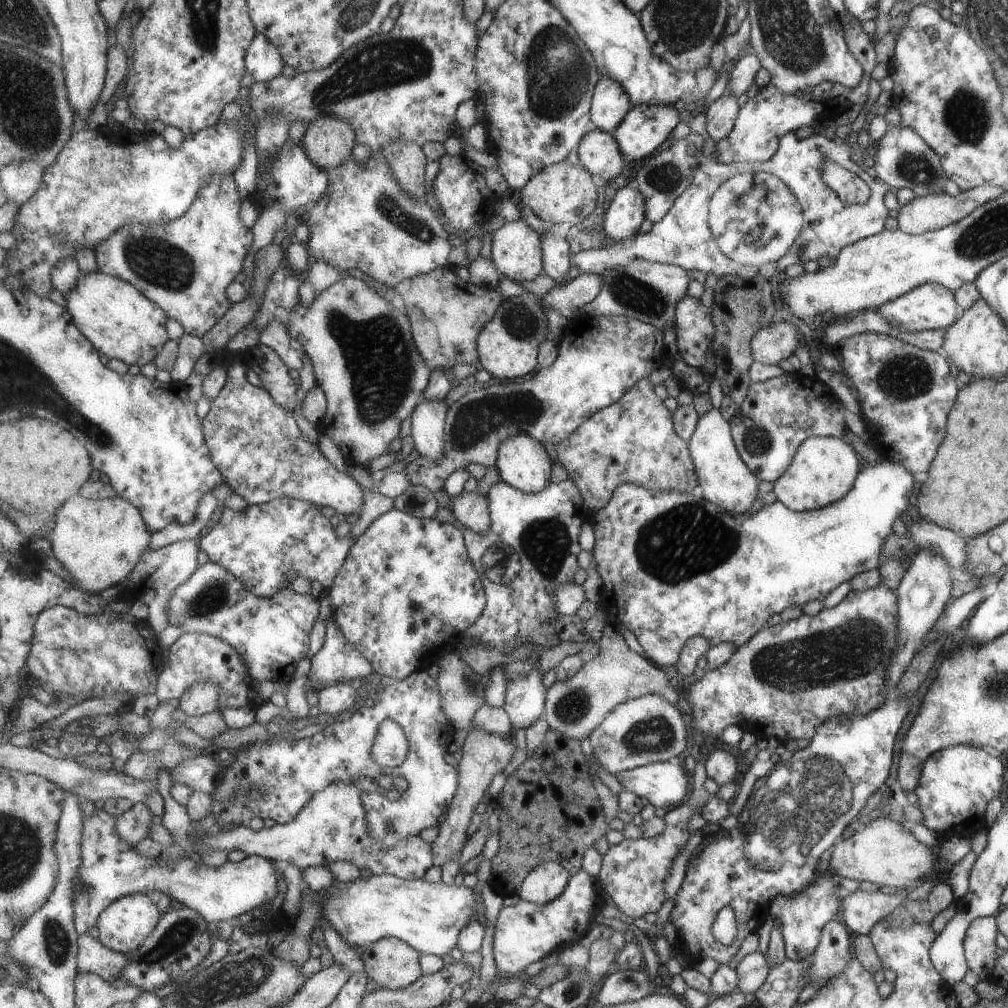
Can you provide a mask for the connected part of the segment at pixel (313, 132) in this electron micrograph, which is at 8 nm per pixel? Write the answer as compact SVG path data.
M325 114L308 124L303 140L312 161L327 170L347 161L357 144L356 130L350 122Z

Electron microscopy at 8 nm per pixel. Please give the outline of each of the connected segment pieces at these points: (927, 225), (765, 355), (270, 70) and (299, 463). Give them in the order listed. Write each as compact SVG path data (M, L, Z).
M982 184L972 189L961 191L956 196L950 196L946 193L933 193L924 197L914 197L907 204L899 207L896 221L898 229L908 235L920 235L927 231L934 231L948 224L961 220L967 216L977 206L985 201L997 198L1003 192L1003 188L994 187L988 184Z
M771 321L766 327L761 327L750 340L750 351L753 361L764 365L777 365L779 360L786 359L798 346L799 341L803 341L803 336L798 328L786 321Z
M257 33L248 48L246 67L250 81L267 81L277 78L283 68L285 59L280 50L263 33Z
M242 357L228 368L228 381L211 403L211 410L204 418L204 435L213 460L224 474L225 482L233 492L241 495L251 505L264 505L279 497L303 499L313 504L332 507L340 517L359 513L363 506L364 488L347 473L339 472L321 452L317 444L311 444L290 410L279 404L265 388L255 386L248 379L248 368Z

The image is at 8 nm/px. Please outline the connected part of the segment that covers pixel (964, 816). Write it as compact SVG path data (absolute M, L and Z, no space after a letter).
M958 744L932 753L924 762L919 782L912 790L917 796L915 806L922 812L919 823L932 830L941 840L949 839L951 836L970 837L976 831L985 828L984 810L989 800L999 796L999 790L1003 784L1001 776L1003 776L1003 768L999 758L985 754L983 748Z

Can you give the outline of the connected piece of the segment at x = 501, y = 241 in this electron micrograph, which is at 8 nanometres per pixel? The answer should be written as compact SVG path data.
M524 218L506 222L494 233L492 241L491 259L501 274L514 282L535 280L537 276L545 274L544 242L535 228L531 228Z

